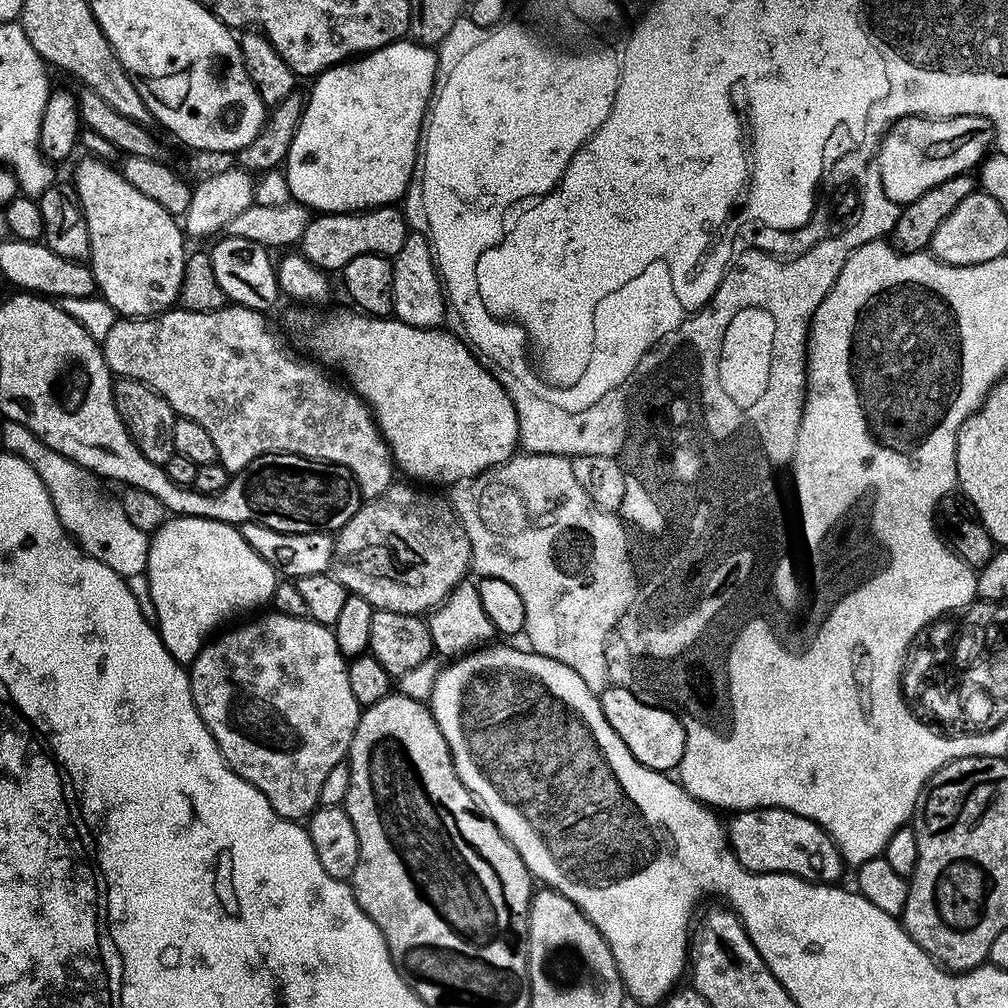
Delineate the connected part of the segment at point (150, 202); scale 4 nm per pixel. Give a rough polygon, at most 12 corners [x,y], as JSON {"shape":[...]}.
{"shape":[[111,163],[76,164],[103,301],[179,301],[185,233]]}

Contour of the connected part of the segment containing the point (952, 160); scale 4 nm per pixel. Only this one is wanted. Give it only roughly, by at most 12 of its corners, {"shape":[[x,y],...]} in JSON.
{"shape":[[904,116],[874,167],[903,206],[971,173],[984,116]]}

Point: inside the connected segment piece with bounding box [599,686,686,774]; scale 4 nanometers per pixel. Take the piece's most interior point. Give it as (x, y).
(656, 738)

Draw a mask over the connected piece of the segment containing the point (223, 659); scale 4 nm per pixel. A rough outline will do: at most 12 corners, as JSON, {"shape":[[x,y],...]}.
{"shape":[[265,612],[209,639],[192,701],[300,822],[362,706],[336,633]]}

